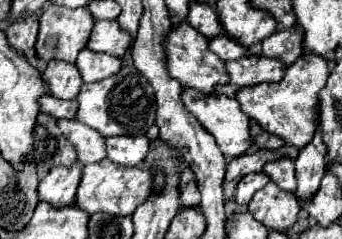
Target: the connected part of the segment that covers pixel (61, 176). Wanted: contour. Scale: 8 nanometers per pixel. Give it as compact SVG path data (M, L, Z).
M81 163L71 165L71 169L51 169L41 179L41 183L37 187L39 201L51 203L55 209L63 209L63 207L73 205L77 181L81 179L79 167L81 167Z

